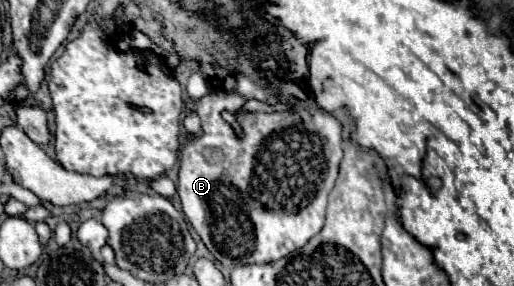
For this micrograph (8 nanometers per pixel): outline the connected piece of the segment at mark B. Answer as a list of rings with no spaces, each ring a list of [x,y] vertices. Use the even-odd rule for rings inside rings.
[[[247,74],[237,76],[237,84],[231,90],[215,88],[209,84],[209,94],[199,100],[185,100],[187,112],[195,112],[201,118],[201,134],[181,148],[179,184],[183,212],[189,218],[195,232],[201,236],[207,250],[227,268],[241,264],[265,264],[279,260],[313,238],[325,222],[325,208],[331,188],[335,186],[339,164],[343,158],[343,124],[339,118],[325,110],[313,110],[307,106],[293,106],[285,112],[247,112],[243,104],[247,100],[261,100],[265,104],[277,104],[279,94],[265,82]],[[221,112],[235,114],[241,126],[241,136],[235,134]]]

